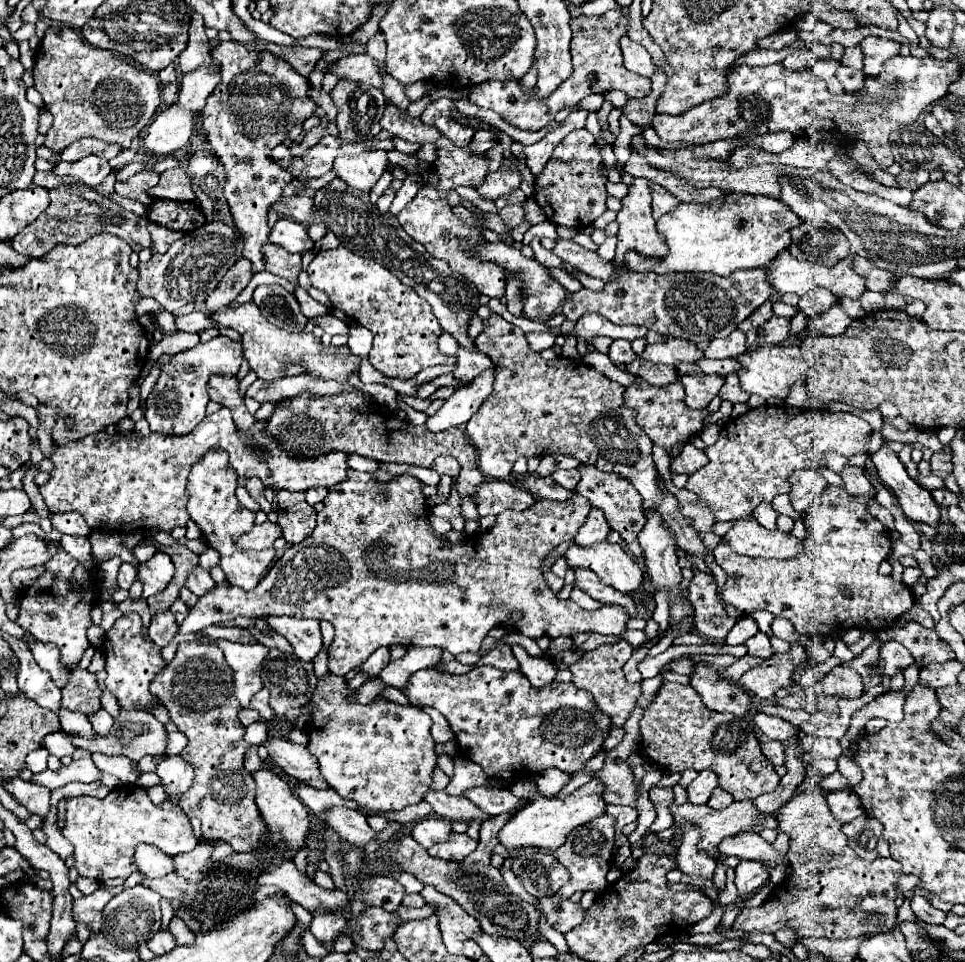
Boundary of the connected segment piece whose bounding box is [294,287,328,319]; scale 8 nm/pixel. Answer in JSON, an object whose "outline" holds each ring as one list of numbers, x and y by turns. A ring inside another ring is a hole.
{"outline":[[296,287,296,299,298,299,298,303,300,303,300,309,302,309,302,313,310,319,310,317,320,317,320,315,326,315,326,311,328,311,328,307,326,305,322,305,322,303,318,303,318,301,314,301,308,293,306,293,306,289,302,289,302,287]]}

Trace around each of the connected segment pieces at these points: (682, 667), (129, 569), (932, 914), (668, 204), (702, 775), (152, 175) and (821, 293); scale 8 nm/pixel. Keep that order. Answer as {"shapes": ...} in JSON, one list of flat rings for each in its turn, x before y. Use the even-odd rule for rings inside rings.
{"shapes":[[[678,659,678,661,672,663,672,671,690,677,690,675,694,675,694,663,688,661,688,659]],[[122,563,120,565,120,573,118,573,118,585,122,587,122,589,130,589,130,585,134,583,134,579,136,579,136,567,134,565,130,565,130,563]],[[914,895,914,897,912,897,910,907,912,907,912,911,916,913,916,917,918,917,920,921,930,923,930,925,942,925,944,919,946,919,946,913,934,909,934,907,930,905,930,901,924,899,924,897,920,897,920,895]],[[650,183,650,189,652,189,652,217,654,219,660,219,664,213,672,211,680,203,678,199,674,199,674,195,664,191,664,187,656,183]],[[700,771,698,777,686,787,688,791,688,803,694,803,694,805,704,805,712,791,718,787,718,779,712,771]],[[149,157,145,162,145,169,138,171,136,175,132,175,124,183,116,183,116,193,122,195,122,197,128,197,128,199,136,199,136,201,140,201,144,205,150,205,152,197,148,195,148,189,156,187,158,179,160,179,160,173,154,171,156,163,158,163,156,157]],[[816,289,816,291,810,291,806,293,804,297,800,297,800,309,806,313,806,317,814,317,818,313,824,313,828,311,838,299,826,291,826,289]]]}

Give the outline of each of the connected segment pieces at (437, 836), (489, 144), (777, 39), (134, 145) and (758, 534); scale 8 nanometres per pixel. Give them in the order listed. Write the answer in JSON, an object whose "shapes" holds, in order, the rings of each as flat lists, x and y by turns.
{"shapes":[[[428,817,428,819,416,821,416,823,412,825,412,829,410,829,410,835,412,835,412,839,416,839,424,849,430,849,434,843,446,841,450,831,452,831,450,821]],[[477,131,473,138,470,146,475,154,485,153,500,143,498,138,489,131]],[[794,29,792,31,780,31,780,33,774,33,766,39,762,39,762,43,758,43,758,47,762,47,762,49,782,49,788,43,794,43,796,39,798,39,798,35,796,35]],[[137,135,131,143,130,149,121,151,116,157,109,160,110,166,113,168,121,168,134,161,138,149,141,144,141,135]],[[740,519,722,537,722,543,738,555,764,557,764,559,790,559,802,553,802,541,794,535,784,535,778,529,768,531,756,523,756,519]]]}

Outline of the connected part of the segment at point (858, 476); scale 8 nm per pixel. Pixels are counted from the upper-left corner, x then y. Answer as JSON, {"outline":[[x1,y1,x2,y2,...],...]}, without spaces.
{"outline":[[846,465,840,473,842,481,844,481,844,487,850,495,870,495,874,497,874,487,870,485,864,469,860,467,852,467,852,465]]}

